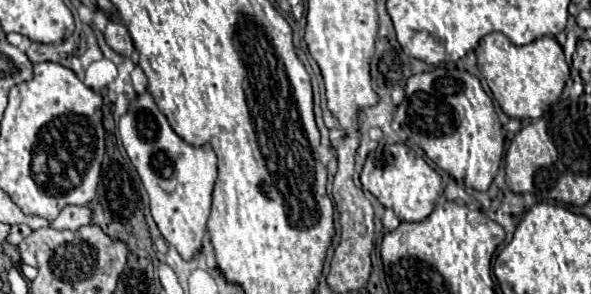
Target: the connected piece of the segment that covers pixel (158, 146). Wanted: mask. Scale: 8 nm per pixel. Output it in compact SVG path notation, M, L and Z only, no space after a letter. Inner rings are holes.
M150 93L136 97L128 113L118 123L122 145L134 163L144 189L150 197L152 217L162 233L162 237L180 253L182 259L190 261L202 251L202 239L206 231L206 221L210 215L210 197L216 181L216 157L214 151L204 145L200 149L184 143L168 125L166 117L158 111ZM174 177L176 187L174 193L168 195L158 185L160 179Z

